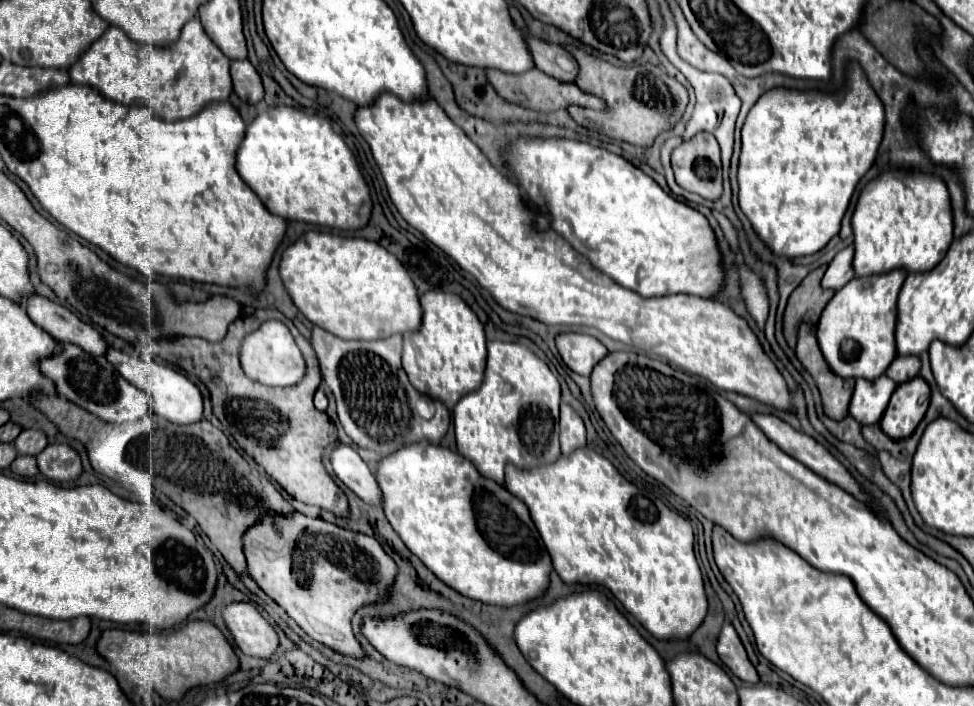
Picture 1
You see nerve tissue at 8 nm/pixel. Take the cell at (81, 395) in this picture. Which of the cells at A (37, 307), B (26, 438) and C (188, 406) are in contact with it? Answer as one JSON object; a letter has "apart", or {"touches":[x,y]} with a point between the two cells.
{"A":{"touches":[84,350]},"B":"apart","C":{"touches":[124,377]}}

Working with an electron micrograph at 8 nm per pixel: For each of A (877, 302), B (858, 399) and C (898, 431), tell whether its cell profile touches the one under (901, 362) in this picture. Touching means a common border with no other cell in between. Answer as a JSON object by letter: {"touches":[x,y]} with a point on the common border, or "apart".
{"A":{"touches":[890,363]},"B":{"touches":[890,378]},"C":{"touches":[908,380]}}

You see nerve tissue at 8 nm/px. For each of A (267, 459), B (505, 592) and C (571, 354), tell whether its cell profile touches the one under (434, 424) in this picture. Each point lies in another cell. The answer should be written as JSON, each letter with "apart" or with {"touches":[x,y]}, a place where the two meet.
{"A":{"touches":[317,360]},"B":{"touches":[413,443]},"C":"apart"}

